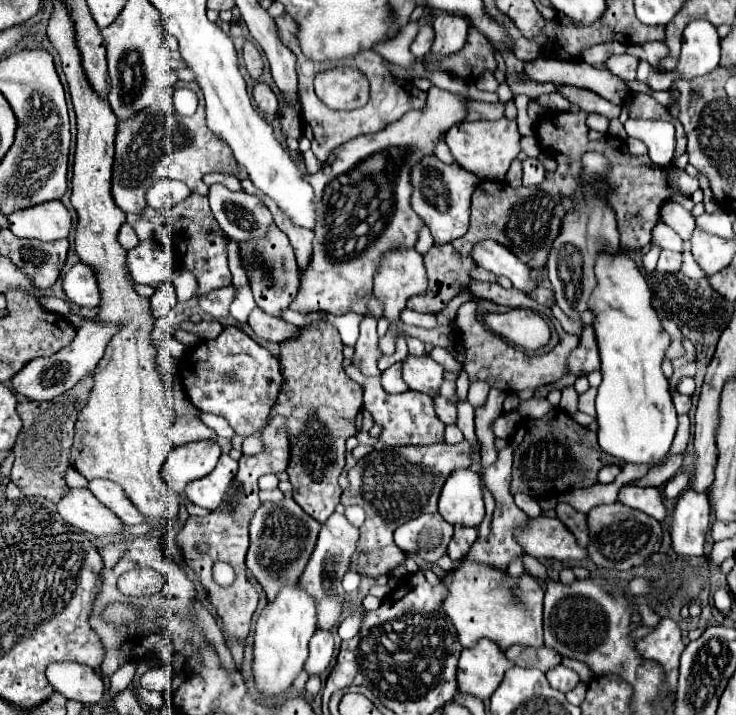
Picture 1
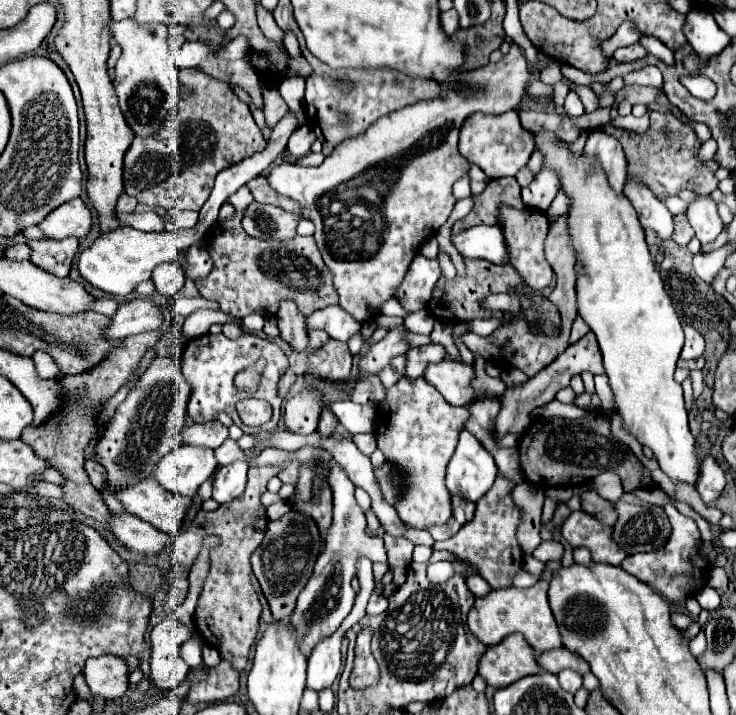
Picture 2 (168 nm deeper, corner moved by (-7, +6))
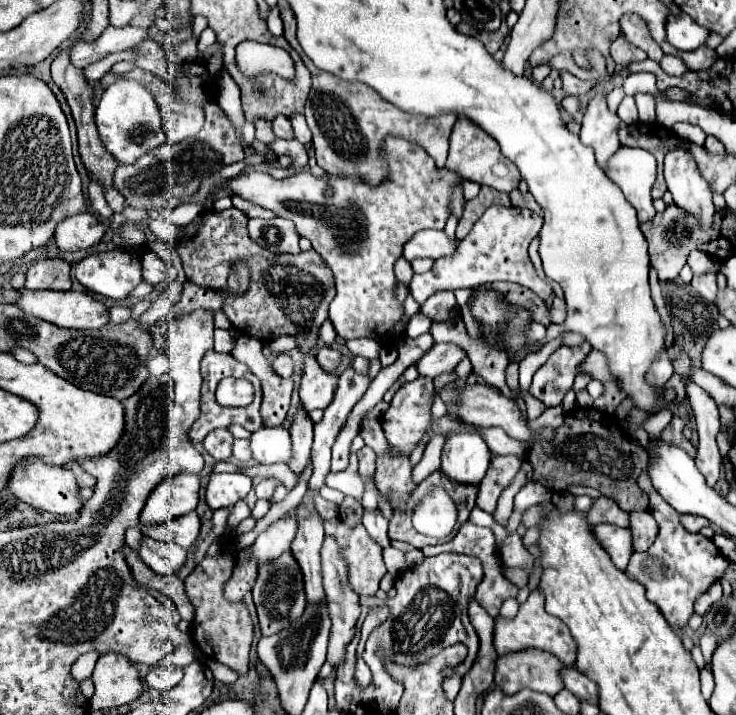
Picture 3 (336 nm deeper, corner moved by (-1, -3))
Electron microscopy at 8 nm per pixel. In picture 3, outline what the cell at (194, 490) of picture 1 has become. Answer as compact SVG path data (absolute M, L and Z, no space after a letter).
M216 473L210 475L206 489L206 503L210 509L232 507L240 499L246 499L252 489L252 479L242 473Z

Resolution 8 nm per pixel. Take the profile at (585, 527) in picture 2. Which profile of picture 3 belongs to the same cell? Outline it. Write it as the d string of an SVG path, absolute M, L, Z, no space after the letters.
M600 523L590 527L592 535L600 541L600 545L604 547L604 551L610 555L612 563L618 569L626 569L628 559L632 555L632 539L630 539L630 529L622 529L616 525L608 525L608 523Z

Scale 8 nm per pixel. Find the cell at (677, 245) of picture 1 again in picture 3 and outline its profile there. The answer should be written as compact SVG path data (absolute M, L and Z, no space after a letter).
M620 147L608 163L606 175L622 189L624 197L638 211L638 221L652 221L656 211L652 205L650 189L656 179L654 155L644 149Z

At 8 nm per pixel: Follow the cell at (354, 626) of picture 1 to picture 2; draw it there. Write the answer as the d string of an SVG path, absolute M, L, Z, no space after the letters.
M372 594L370 596L370 600L368 600L368 608L366 608L366 614L380 614L380 612L384 612L388 608L388 602L386 602L386 598L382 596L382 594Z

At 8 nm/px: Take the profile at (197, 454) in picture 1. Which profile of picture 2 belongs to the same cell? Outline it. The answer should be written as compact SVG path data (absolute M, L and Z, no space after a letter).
M184 444L156 464L154 478L164 490L192 498L216 466L214 450Z

